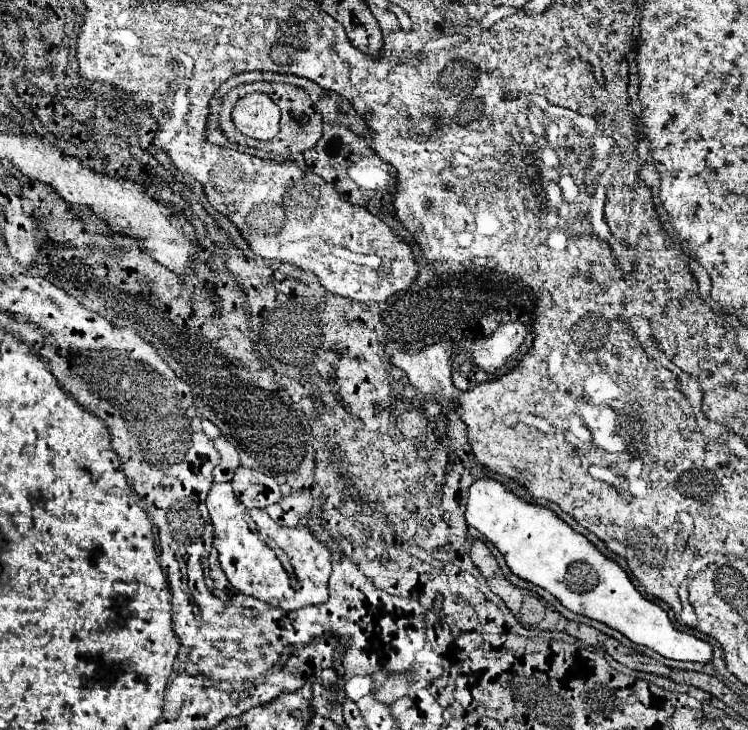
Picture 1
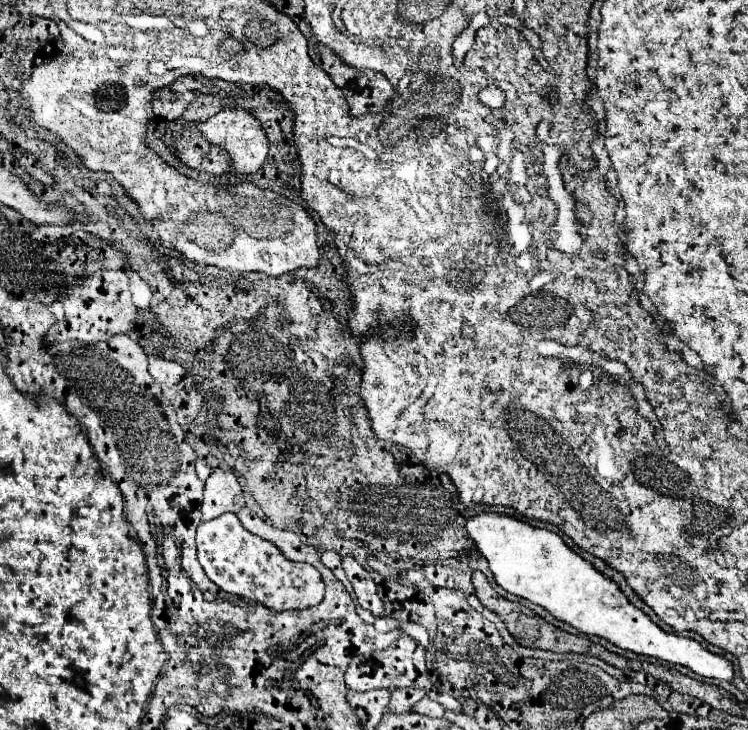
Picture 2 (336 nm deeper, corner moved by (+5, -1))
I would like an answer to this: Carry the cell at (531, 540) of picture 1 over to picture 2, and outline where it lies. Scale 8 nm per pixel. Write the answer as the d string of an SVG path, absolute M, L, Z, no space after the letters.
M480 512L470 516L466 530L482 556L488 560L494 580L506 592L526 598L546 608L554 618L574 626L576 630L600 636L618 648L686 666L706 678L718 678L726 682L732 680L730 660L720 654L712 654L692 638L670 636L664 632L624 596L614 580L572 552L558 534L544 528L534 528L522 520L496 512Z

